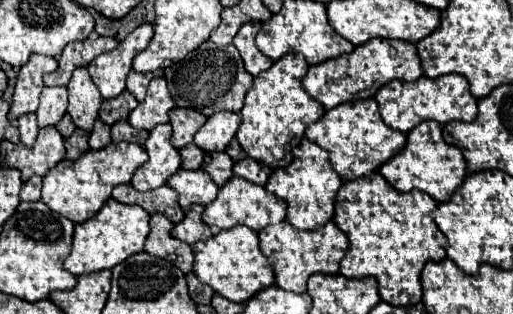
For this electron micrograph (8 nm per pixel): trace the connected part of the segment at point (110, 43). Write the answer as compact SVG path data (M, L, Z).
M92 33L84 41L74 41L70 45L66 45L66 49L62 51L62 57L58 61L58 69L44 77L44 85L52 85L52 87L54 85L68 85L72 71L76 67L86 67L96 55L110 51L116 45L118 45L118 41L114 37L100 37L96 33Z

